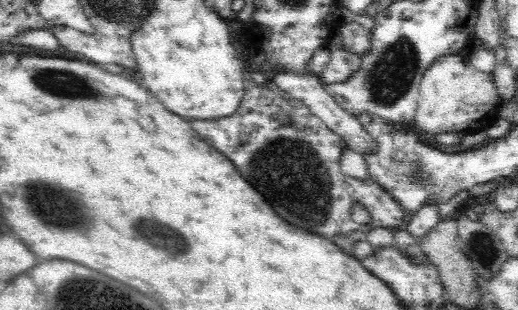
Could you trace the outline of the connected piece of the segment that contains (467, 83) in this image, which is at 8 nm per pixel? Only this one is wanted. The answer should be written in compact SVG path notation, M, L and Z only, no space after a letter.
M467 53L443 54L423 72L412 123L429 133L482 131L498 119L502 104L492 74L478 72Z

